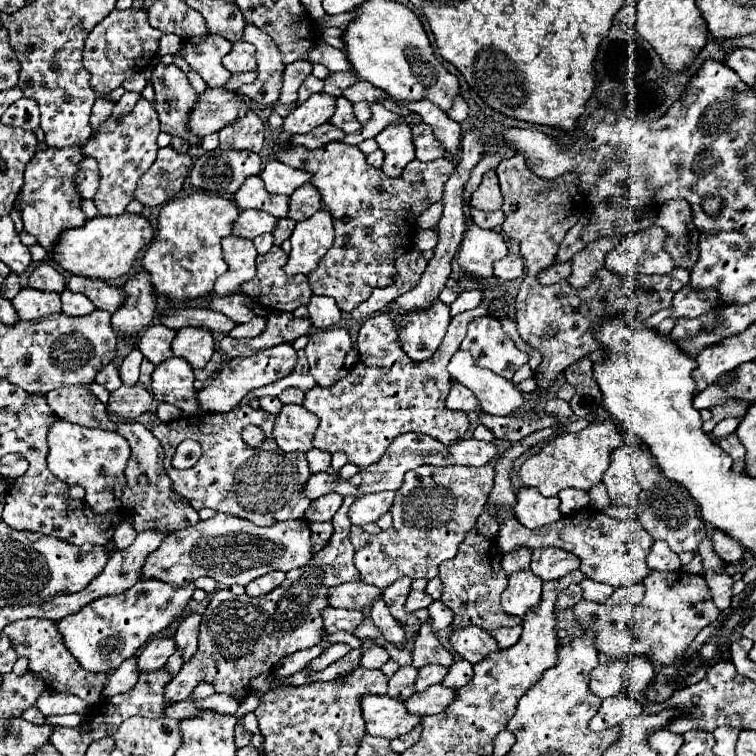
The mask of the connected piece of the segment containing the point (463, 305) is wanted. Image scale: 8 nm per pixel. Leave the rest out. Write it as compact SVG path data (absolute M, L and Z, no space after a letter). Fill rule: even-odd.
M466 290L466 292L462 292L454 300L454 304L450 306L452 308L452 316L456 316L456 314L460 314L464 310L472 310L472 308L480 306L482 304L482 298L484 298L484 294L480 290Z

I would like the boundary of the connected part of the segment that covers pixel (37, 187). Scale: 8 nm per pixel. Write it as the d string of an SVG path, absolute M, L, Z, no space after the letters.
M72 146L68 150L46 148L42 152L36 152L26 166L24 186L20 190L16 204L20 206L20 212L22 212L24 230L36 236L38 244L44 246L48 254L58 244L58 238L62 232L84 226L86 222L86 216L80 210L80 194L76 194L76 186L72 186L72 174L76 174L76 166L80 158L84 158L84 152L80 150L80 146Z

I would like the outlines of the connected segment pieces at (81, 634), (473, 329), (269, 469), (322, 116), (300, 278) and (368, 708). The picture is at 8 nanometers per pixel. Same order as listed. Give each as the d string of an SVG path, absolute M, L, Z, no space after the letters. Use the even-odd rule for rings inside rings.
M142 578L130 590L116 596L102 596L82 606L76 614L70 614L56 622L58 632L64 638L66 648L88 672L112 672L124 660L132 658L136 650L148 642L154 634L162 632L172 622L180 620L196 586L172 588L156 578Z
M486 314L468 324L468 334L462 340L462 350L470 350L482 368L490 368L498 376L510 380L514 372L528 362L528 354L520 352L504 334L498 318Z
M250 406L234 408L228 414L194 414L178 420L156 424L152 434L160 440L166 460L166 472L174 490L190 500L196 510L214 508L232 516L246 518L258 526L272 526L280 520L304 518L310 498L306 496L306 482L312 476L304 452L272 452L250 448L242 440L244 426L258 426L268 438L268 428L274 424L274 416L264 410L252 410ZM180 438L192 438L202 446L202 458L190 470L178 470L172 466L172 456L180 444Z
M312 94L304 104L298 104L284 118L284 132L288 134L308 134L316 126L328 122L334 114L334 96Z
M272 246L268 254L258 254L258 258L256 258L258 274L248 284L244 284L242 292L246 296L250 296L256 304L260 304L268 310L274 310L274 312L294 312L298 306L308 304L310 296L312 296L308 280L304 274L296 274L296 276L284 274L282 266L286 264L286 260L288 260L288 254L280 246Z
M366 694L362 700L362 716L366 720L366 732L386 740L398 738L420 724L418 714L410 714L404 702L390 696Z

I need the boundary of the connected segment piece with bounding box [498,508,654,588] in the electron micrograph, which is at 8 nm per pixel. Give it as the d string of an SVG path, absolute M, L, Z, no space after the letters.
M584 508L584 510L578 510L576 514L562 516L560 522L542 526L540 530L528 530L526 526L520 526L516 518L510 518L500 526L500 532L498 532L498 548L502 550L502 554L508 554L518 548L530 548L530 550L546 548L546 546L562 548L576 554L582 560L580 570L590 580L612 584L616 588L642 582L644 576L650 574L650 568L646 566L646 556L652 542L654 540L642 530L636 518L616 520L602 512L594 512L592 508Z

